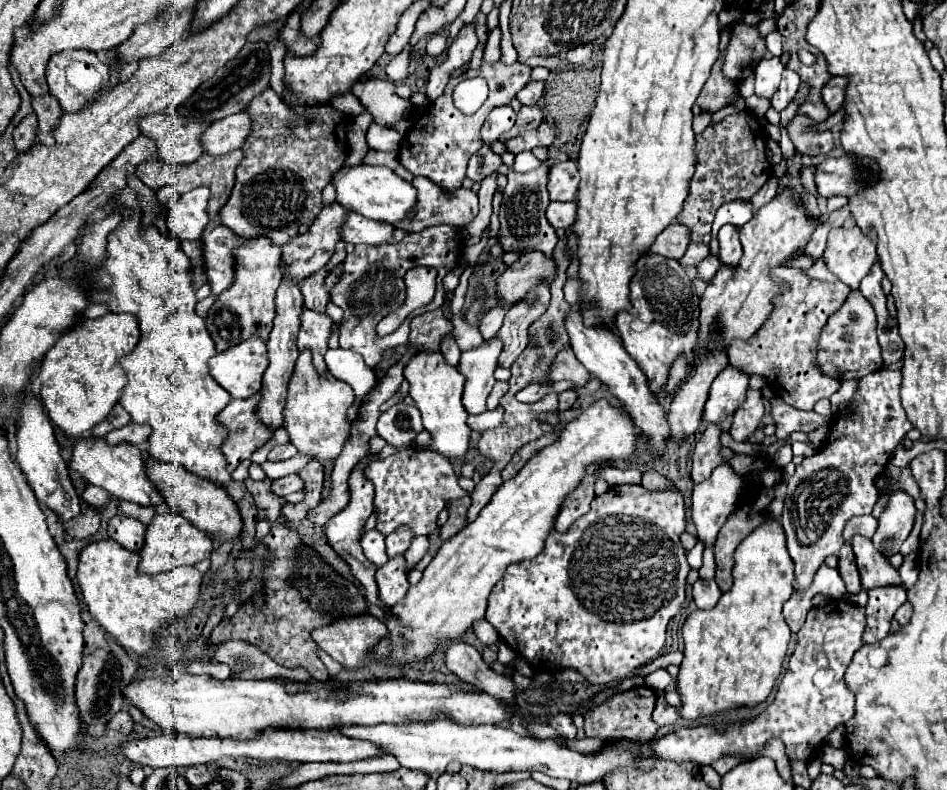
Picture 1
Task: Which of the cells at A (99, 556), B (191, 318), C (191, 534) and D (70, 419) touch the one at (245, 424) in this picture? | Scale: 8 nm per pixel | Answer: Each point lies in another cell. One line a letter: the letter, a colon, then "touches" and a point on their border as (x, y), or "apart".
A: apart
B: touches (225, 438)
C: apart
D: apart

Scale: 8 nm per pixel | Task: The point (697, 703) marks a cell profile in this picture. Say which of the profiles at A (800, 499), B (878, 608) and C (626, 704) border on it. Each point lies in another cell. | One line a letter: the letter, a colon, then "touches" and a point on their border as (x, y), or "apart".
A: touches (788, 552)
B: apart
C: apart

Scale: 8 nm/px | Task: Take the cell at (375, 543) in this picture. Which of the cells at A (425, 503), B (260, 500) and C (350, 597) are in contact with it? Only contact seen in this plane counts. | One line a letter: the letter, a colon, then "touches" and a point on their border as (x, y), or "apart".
A: touches (378, 532)
B: apart
C: apart

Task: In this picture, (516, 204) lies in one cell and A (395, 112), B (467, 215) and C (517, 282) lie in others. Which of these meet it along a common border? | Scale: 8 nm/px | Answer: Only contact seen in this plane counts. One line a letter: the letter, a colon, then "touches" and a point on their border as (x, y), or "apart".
A: apart
B: apart
C: touches (538, 252)

